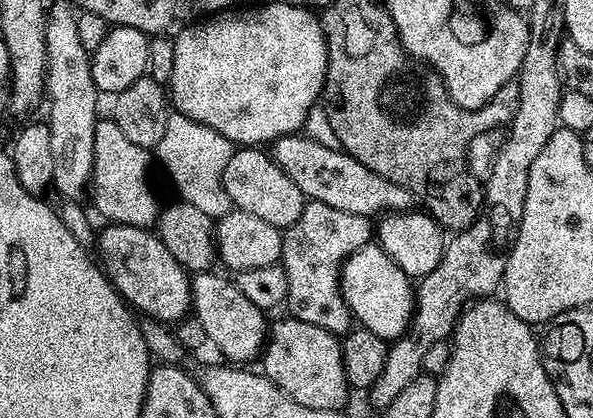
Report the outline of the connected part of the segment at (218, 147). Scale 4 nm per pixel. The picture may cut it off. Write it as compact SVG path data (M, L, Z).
M170 112L166 119L165 134L153 150L156 160L163 165L170 179L177 187L176 193L182 200L193 204L193 207L205 211L212 219L224 217L233 206L229 195L225 195L223 176L229 159L235 154L236 146L221 131L205 127L183 113Z

